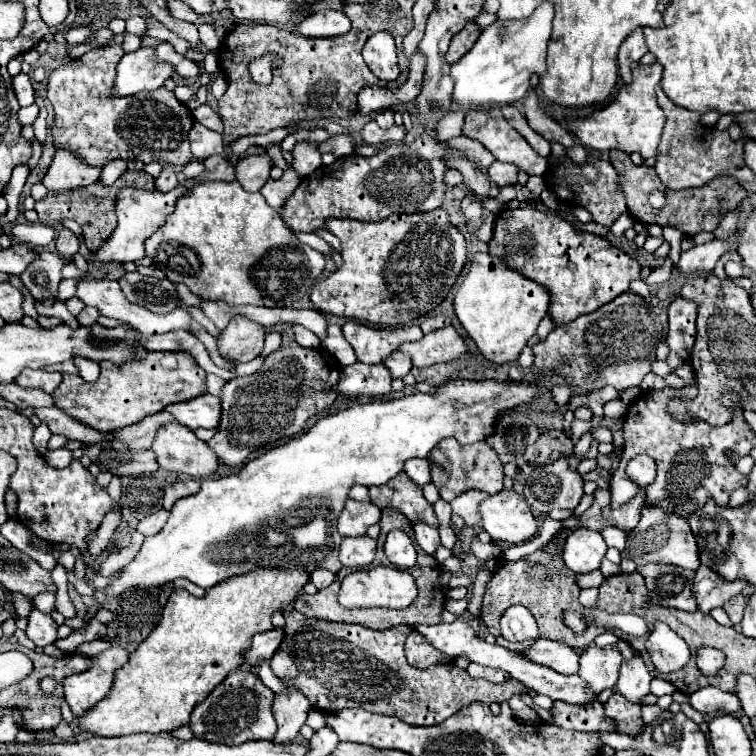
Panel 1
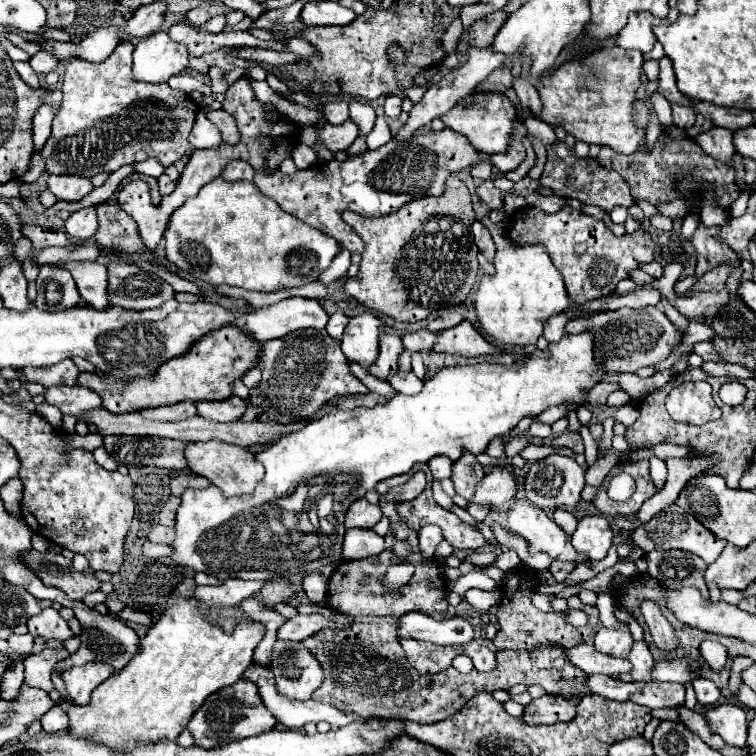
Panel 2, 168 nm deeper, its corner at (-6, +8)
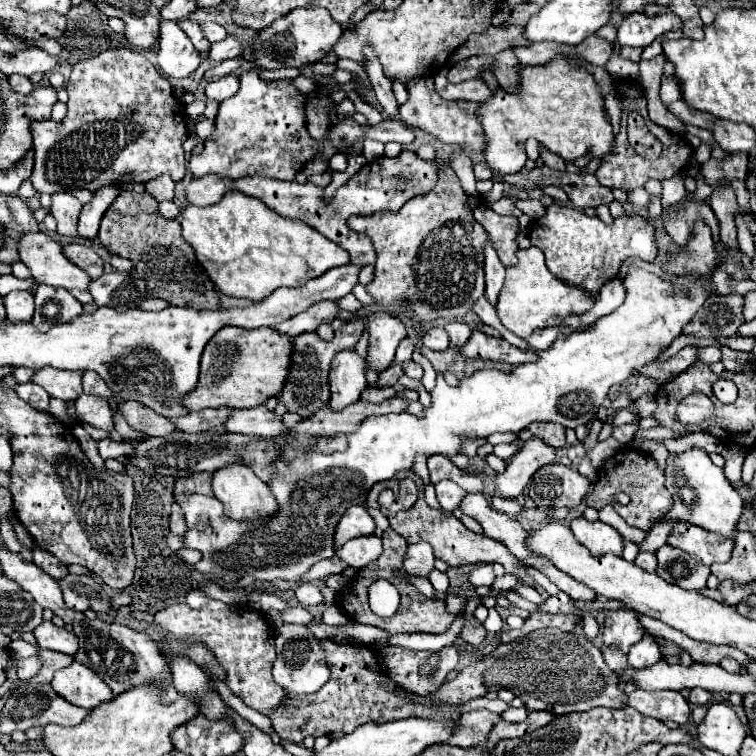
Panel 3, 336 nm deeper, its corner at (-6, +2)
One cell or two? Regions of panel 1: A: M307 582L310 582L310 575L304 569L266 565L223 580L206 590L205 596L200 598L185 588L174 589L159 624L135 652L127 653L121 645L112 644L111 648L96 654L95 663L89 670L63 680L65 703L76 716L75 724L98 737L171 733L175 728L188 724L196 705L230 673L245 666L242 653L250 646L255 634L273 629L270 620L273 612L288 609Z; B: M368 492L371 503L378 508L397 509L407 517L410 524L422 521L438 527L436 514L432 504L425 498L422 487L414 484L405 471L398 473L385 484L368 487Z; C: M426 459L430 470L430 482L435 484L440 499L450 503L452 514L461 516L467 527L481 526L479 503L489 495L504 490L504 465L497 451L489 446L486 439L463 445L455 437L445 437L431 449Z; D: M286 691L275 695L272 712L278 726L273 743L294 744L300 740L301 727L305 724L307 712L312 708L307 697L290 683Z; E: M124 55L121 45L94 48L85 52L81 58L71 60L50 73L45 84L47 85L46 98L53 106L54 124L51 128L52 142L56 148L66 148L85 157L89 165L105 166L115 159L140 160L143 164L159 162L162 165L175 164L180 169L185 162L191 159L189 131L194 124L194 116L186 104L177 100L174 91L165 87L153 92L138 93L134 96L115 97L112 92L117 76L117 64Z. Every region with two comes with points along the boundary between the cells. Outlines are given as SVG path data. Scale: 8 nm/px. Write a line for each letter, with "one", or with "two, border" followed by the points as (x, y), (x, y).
A: two, border (130, 653), (126, 662), (115, 672), (115, 679), (111, 690), (85, 715), (76, 718)
B: one
C: two, border (490, 494), (485, 490), (469, 488), (459, 493), (450, 503)
D: one
E: one

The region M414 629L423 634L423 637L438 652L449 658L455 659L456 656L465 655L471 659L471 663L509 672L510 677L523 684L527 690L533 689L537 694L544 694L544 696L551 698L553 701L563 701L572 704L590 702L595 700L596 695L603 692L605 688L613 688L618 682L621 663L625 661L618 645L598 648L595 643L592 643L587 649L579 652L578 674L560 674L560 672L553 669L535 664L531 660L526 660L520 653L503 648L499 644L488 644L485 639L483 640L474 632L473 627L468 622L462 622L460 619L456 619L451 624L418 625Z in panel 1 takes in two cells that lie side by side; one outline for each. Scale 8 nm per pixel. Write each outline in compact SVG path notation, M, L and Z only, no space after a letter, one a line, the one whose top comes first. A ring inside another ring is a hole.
M456 619L455 622L450 623L438 623L434 625L418 625L414 628L423 634L423 637L435 647L438 652L455 659L456 656L465 655L471 659L471 663L481 664L483 666L489 666L490 668L498 668L509 672L512 679L517 680L518 683L523 684L526 689L533 689L537 694L544 694L551 698L553 701L563 701L572 704L580 704L590 702L596 699L596 695L591 694L585 683L582 683L581 677L578 674L560 674L553 669L546 668L526 660L520 653L513 652L507 648L503 648L499 644L488 644L486 640L480 638L477 633L474 632L472 626L468 622L462 622L460 619Z
M595 643L579 652L578 676L591 694L597 695L618 682L621 663L624 662L618 645L598 648Z

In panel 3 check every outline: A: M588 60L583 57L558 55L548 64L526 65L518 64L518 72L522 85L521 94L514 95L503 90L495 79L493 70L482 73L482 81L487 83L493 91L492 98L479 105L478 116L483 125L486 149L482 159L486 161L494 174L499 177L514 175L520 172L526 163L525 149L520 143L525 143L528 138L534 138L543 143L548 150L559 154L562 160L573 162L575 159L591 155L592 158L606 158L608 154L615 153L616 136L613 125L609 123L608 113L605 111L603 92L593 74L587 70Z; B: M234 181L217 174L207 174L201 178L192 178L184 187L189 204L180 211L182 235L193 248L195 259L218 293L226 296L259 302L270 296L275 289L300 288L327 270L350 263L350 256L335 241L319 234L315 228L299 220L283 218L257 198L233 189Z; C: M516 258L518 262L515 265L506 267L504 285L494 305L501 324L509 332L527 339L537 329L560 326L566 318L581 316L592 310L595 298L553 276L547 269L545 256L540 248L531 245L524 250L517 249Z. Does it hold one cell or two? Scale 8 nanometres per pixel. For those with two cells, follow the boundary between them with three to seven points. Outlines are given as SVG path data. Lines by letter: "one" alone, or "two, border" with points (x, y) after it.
A: one
B: two, border (232, 189), (225, 192), (213, 203), (206, 205), (197, 205), (194, 202), (189, 203)
C: one

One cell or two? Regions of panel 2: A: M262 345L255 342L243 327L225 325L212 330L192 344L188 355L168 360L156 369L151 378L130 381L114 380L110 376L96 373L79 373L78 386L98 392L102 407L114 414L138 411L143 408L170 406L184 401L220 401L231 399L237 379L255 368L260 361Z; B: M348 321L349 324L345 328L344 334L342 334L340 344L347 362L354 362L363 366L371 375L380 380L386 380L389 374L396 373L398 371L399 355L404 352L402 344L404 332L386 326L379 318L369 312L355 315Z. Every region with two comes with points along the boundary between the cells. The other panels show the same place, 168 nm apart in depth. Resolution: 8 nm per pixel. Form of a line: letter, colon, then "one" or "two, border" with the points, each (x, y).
A: one
B: two, border (401, 337), (394, 332), (382, 331), (379, 334), (378, 352), (369, 370)

